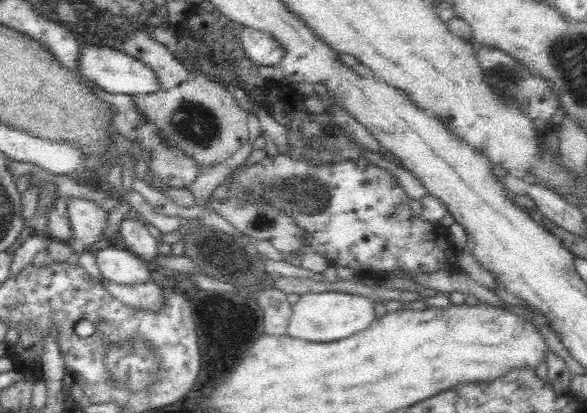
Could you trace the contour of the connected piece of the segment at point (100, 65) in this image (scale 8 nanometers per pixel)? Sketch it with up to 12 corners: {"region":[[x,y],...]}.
{"region":[[110,43],[79,50],[79,75],[110,94],[153,94],[159,77]]}

